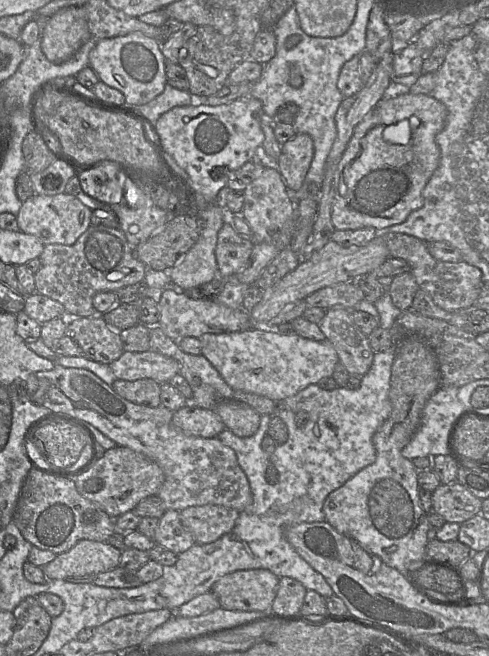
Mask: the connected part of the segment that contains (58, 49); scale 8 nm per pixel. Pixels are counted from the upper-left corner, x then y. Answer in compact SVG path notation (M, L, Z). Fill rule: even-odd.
M69 6L60 9L46 22L41 49L49 61L62 64L91 38L85 7Z

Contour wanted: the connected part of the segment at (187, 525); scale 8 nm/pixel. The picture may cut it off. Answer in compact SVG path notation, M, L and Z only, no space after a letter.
M208 504L183 509L180 512L180 521L183 527L193 535L195 543L208 544L228 533L234 527L238 515L239 512L235 509Z

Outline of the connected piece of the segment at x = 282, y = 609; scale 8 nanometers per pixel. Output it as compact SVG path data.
M280 577L275 598L271 604L273 615L293 617L299 614L306 588L291 577Z

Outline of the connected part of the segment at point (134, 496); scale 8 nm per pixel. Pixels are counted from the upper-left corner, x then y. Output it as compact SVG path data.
M116 445L96 459L88 471L73 479L78 492L83 497L98 504L110 517L116 519L134 510L142 499L157 494L164 483L165 476L156 462L128 447Z

